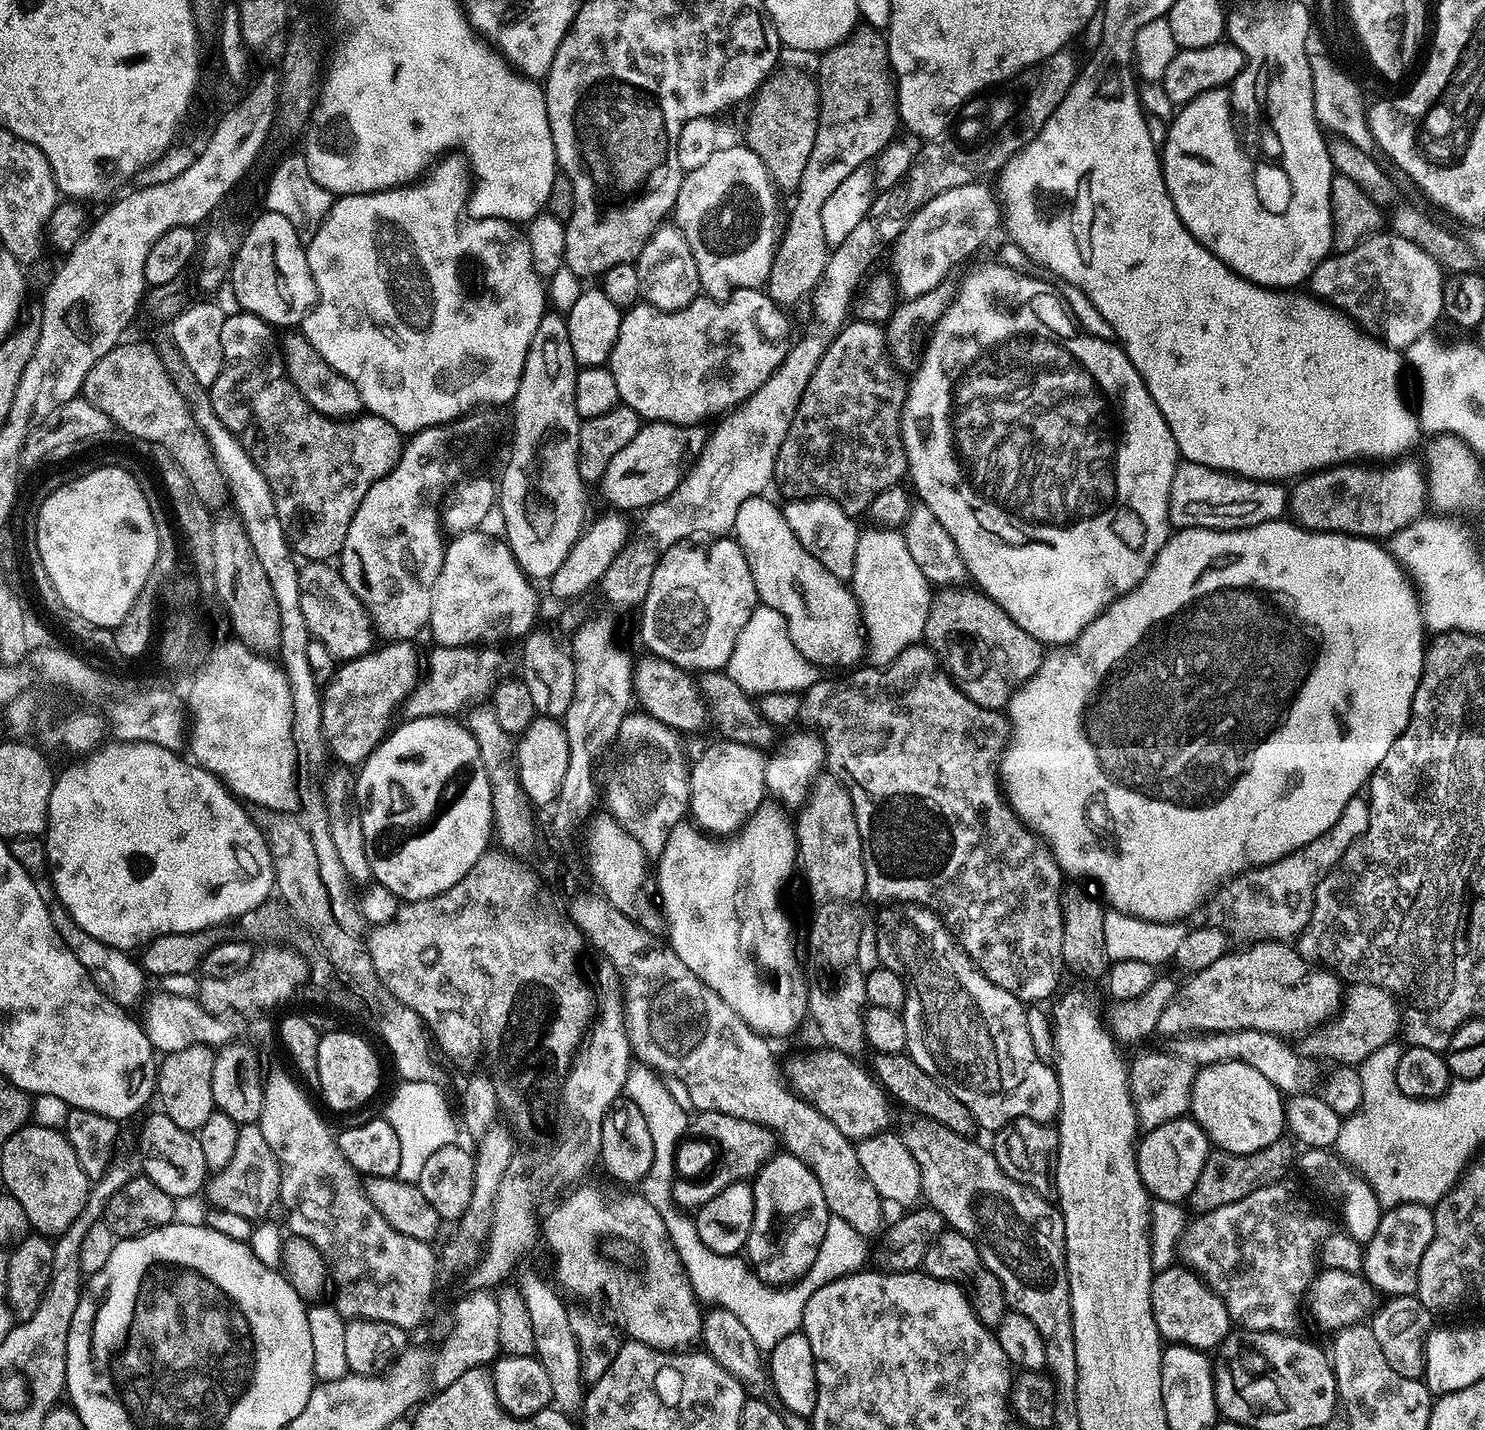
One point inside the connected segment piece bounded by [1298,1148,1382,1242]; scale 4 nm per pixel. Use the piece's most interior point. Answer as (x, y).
(1359, 1207)

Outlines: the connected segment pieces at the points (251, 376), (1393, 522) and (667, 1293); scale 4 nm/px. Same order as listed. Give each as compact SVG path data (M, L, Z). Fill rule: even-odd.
M236 310L233 316L232 313L225 315L222 324L224 365L210 389L214 414L239 437L245 451L266 476L293 553L300 558L305 556L303 559L308 562L328 562L339 557L348 527L366 492L395 466L405 441L402 433L381 416L361 414L355 418L333 418L314 410L288 377L282 344L276 335L273 325L252 312Z
M1402 459L1380 463L1341 462L1301 475L1293 483L1297 484L1290 488L1288 508L1291 519L1310 532L1390 538L1398 530L1410 526L1425 515L1429 503L1425 465L1421 461L1419 464L1416 460Z
M573 1187L568 1193L573 1192L561 1204L554 1205L548 1217L542 1220L542 1240L548 1243L556 1259L555 1283L563 1289L570 1287L572 1280L577 1280L580 1283L576 1288L577 1294L589 1300L584 1302L601 1304L609 1312L607 1315L612 1324L625 1333L628 1331L631 1339L641 1340L652 1348L680 1350L691 1345L688 1344L691 1340L699 1341L702 1304L690 1286L688 1272L668 1236L662 1214L658 1214L658 1210L654 1210L639 1191L603 1192L600 1188L582 1187Z

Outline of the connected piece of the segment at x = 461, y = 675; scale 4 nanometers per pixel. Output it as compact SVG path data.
M437 645L433 647L434 650L429 656L426 656L426 667L421 680L412 689L408 699L402 705L402 712L405 712L403 715L409 720L414 720L419 716L447 716L452 718L460 714L456 712L462 711L471 700L486 699L487 701L499 685L498 678L504 666L503 654L494 648L497 647L473 645L464 645L462 647Z

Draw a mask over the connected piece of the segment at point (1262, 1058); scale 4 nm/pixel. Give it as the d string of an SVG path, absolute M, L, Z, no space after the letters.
M1244 1030L1238 1032L1222 1032L1202 1034L1197 1038L1186 1038L1177 1041L1174 1051L1177 1056L1191 1060L1197 1066L1221 1064L1222 1062L1246 1062L1246 1066L1254 1066L1258 1074L1262 1074L1281 1094L1300 1094L1305 1091L1304 1083L1308 1080L1308 1068L1303 1064L1301 1053L1292 1048L1287 1039L1274 1036L1269 1032Z

